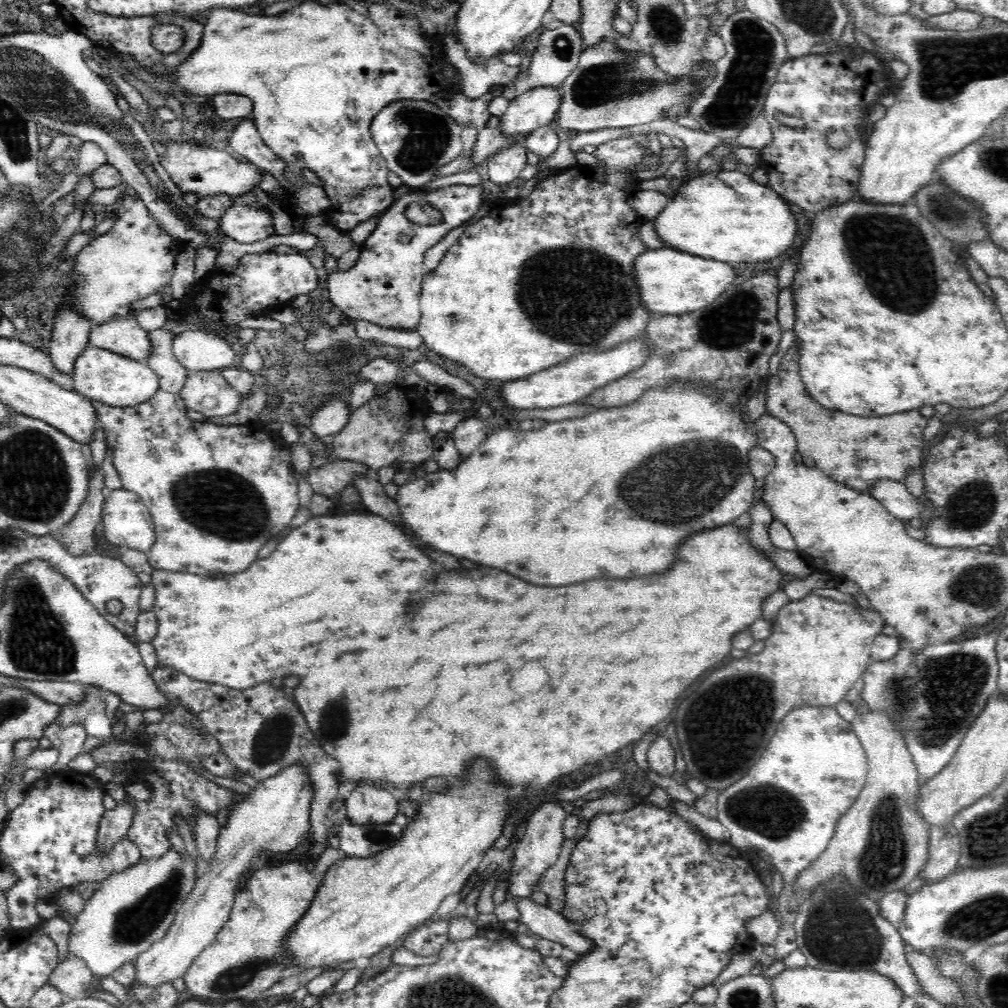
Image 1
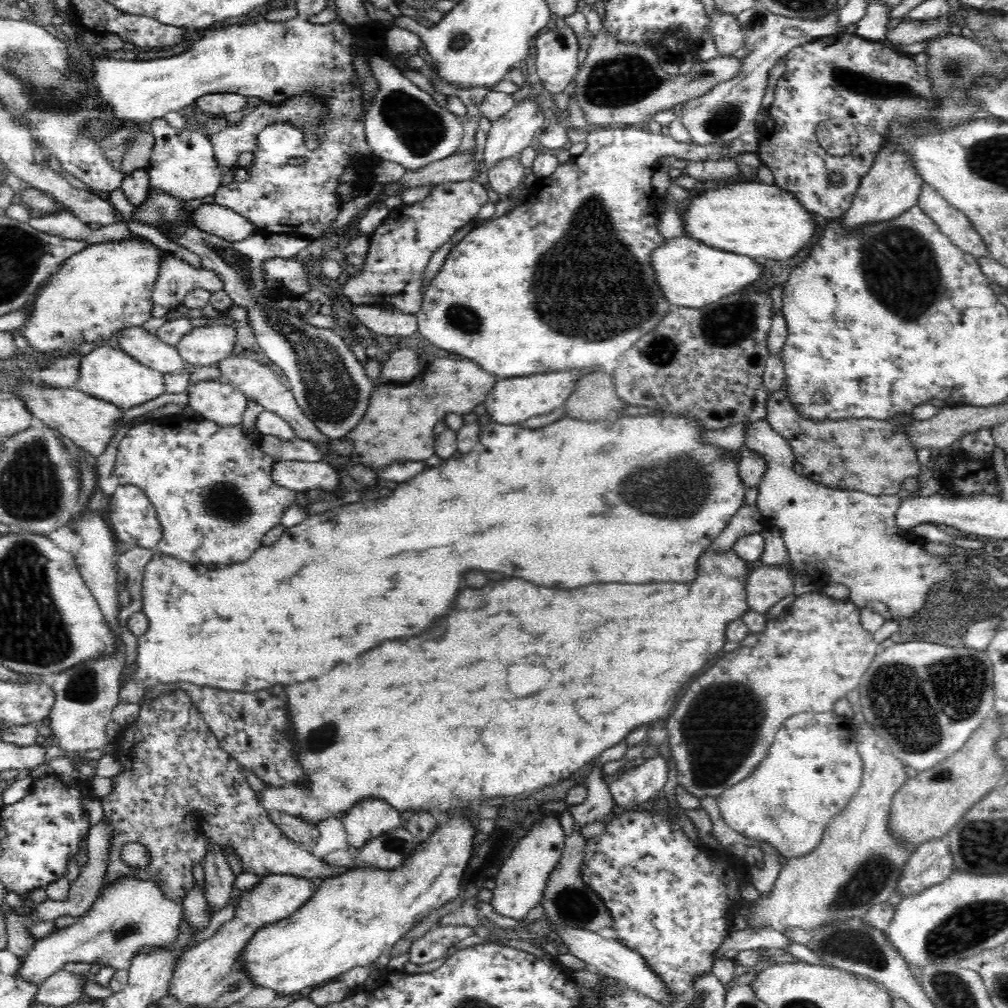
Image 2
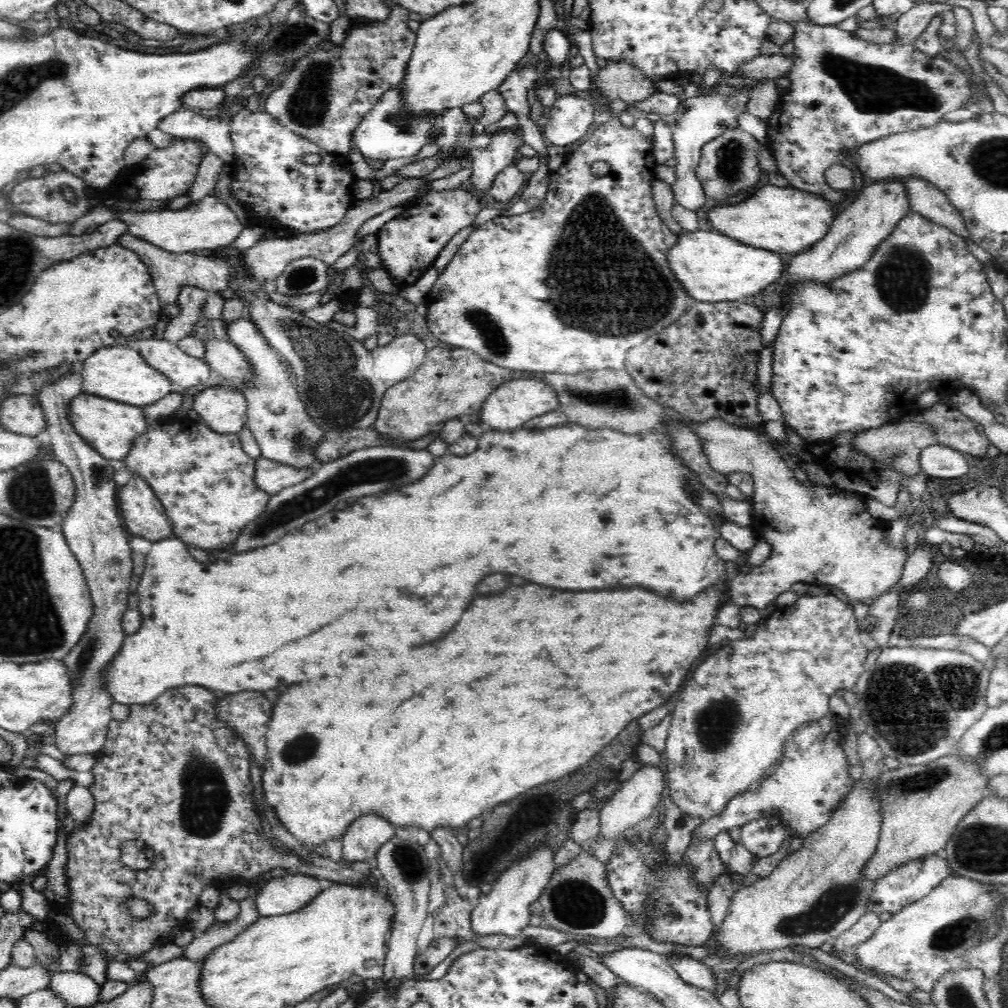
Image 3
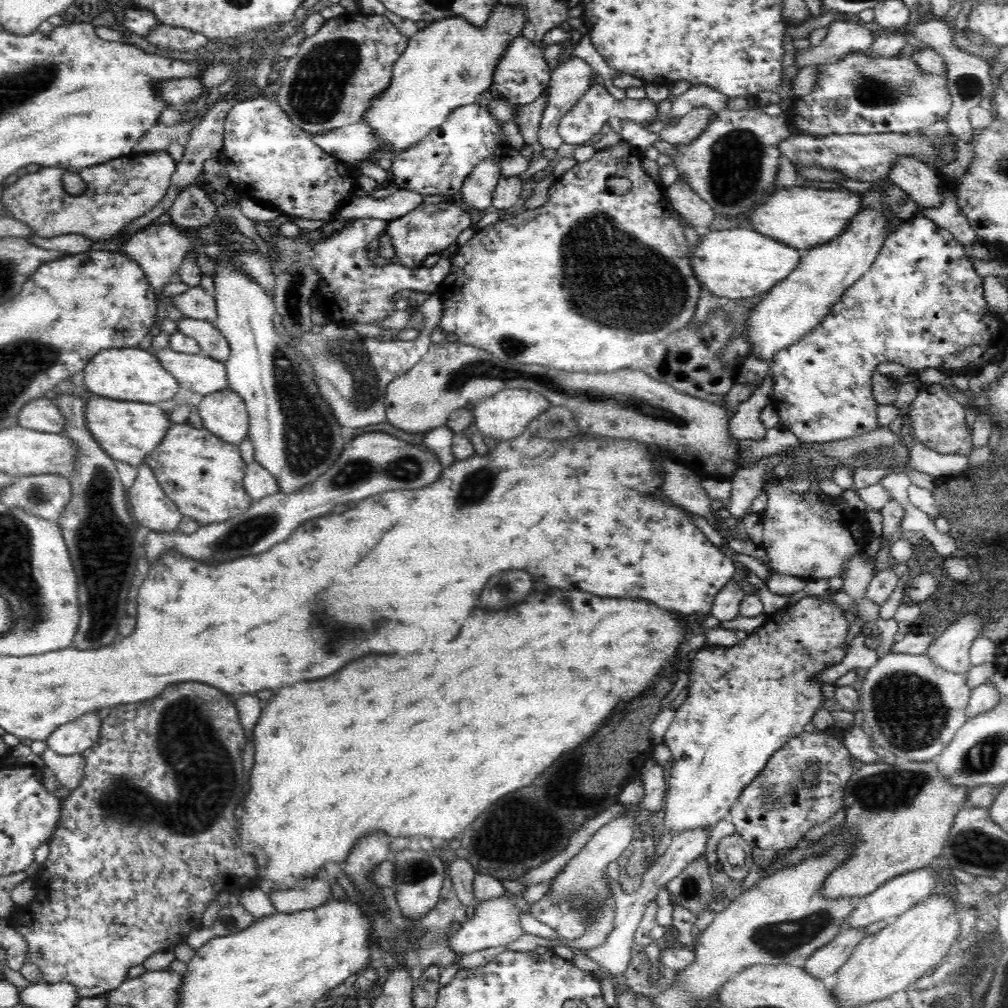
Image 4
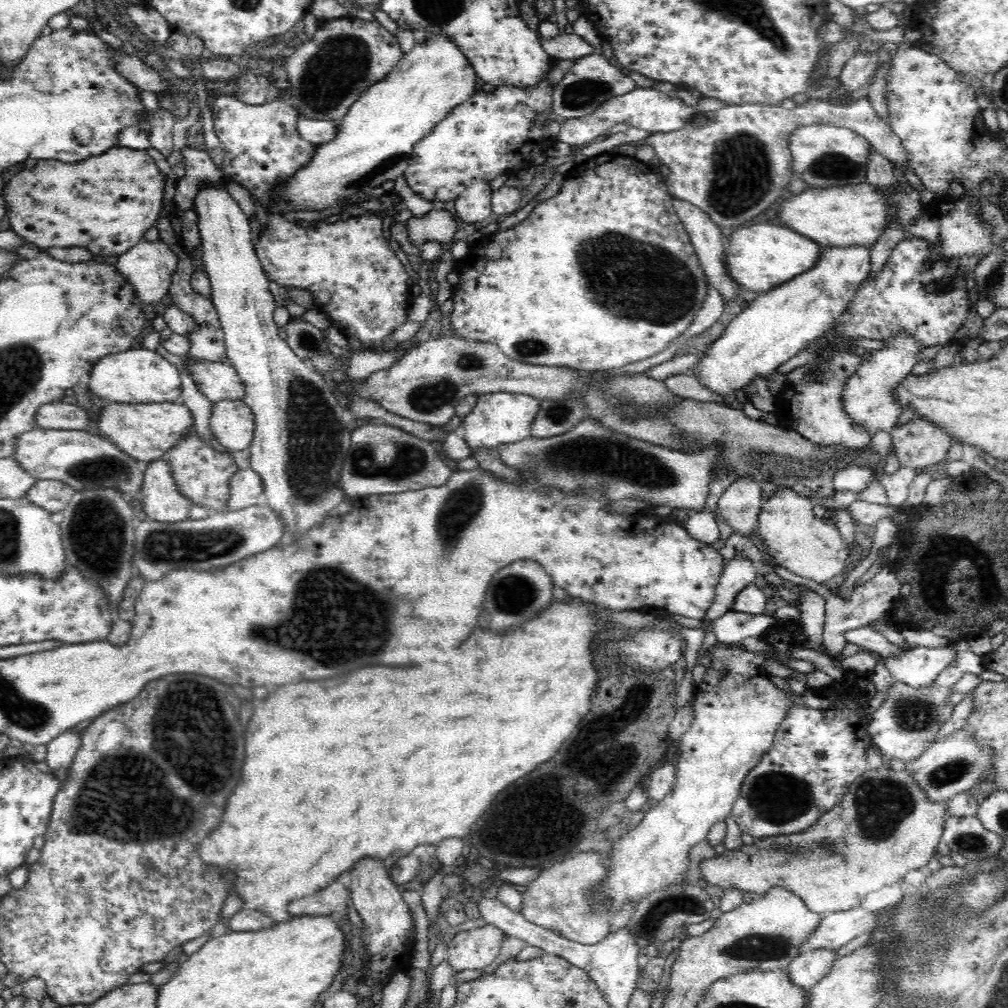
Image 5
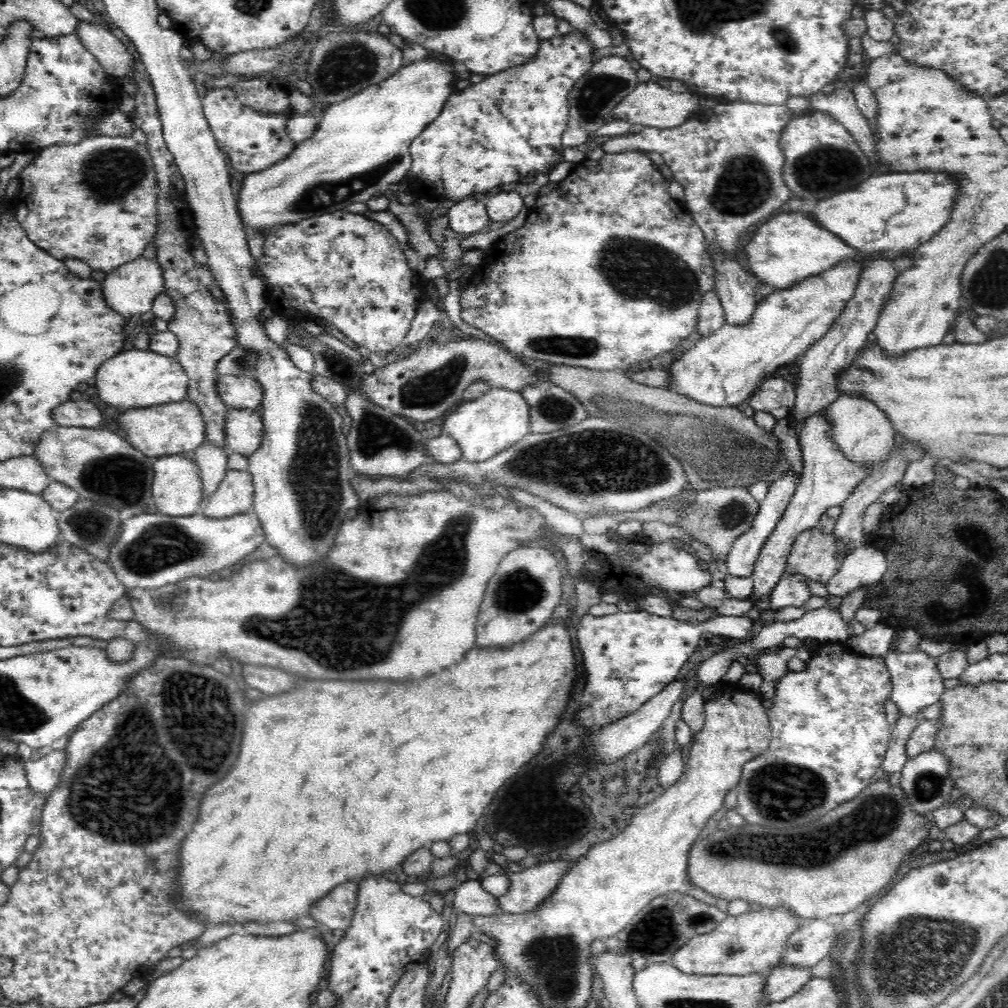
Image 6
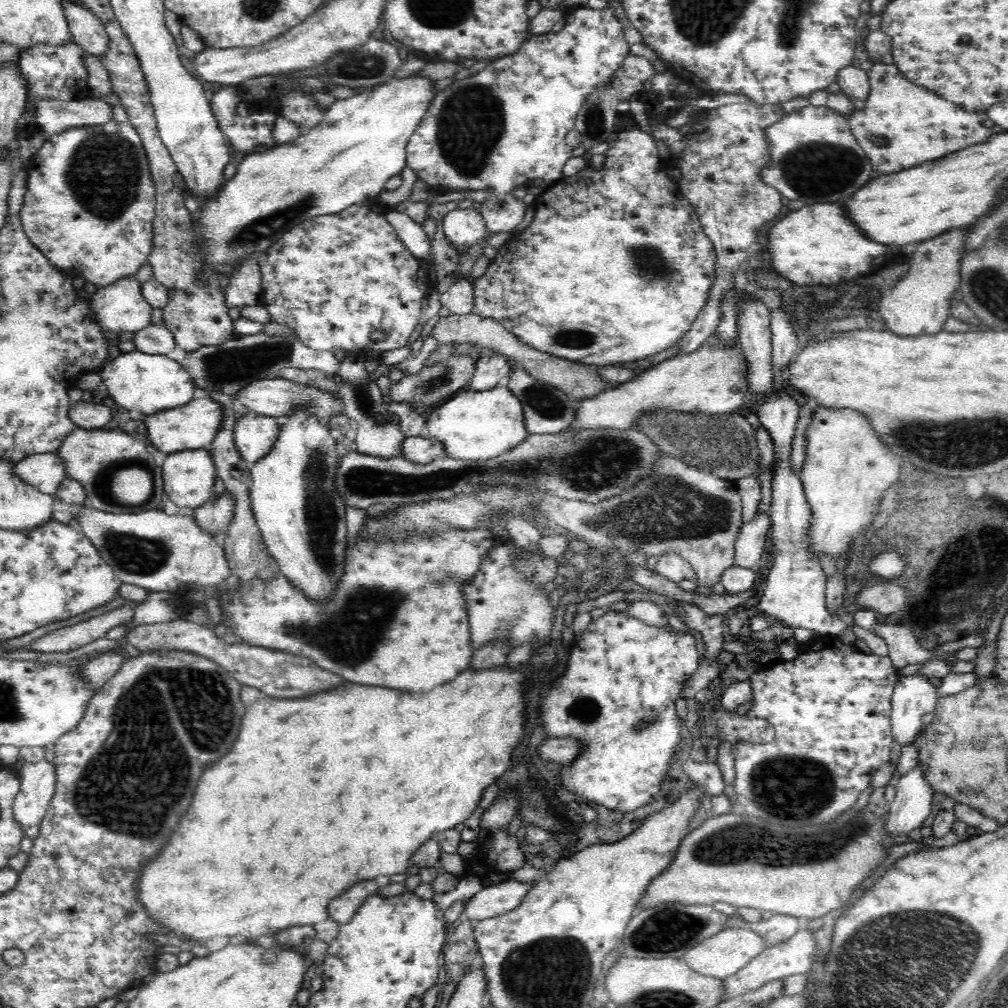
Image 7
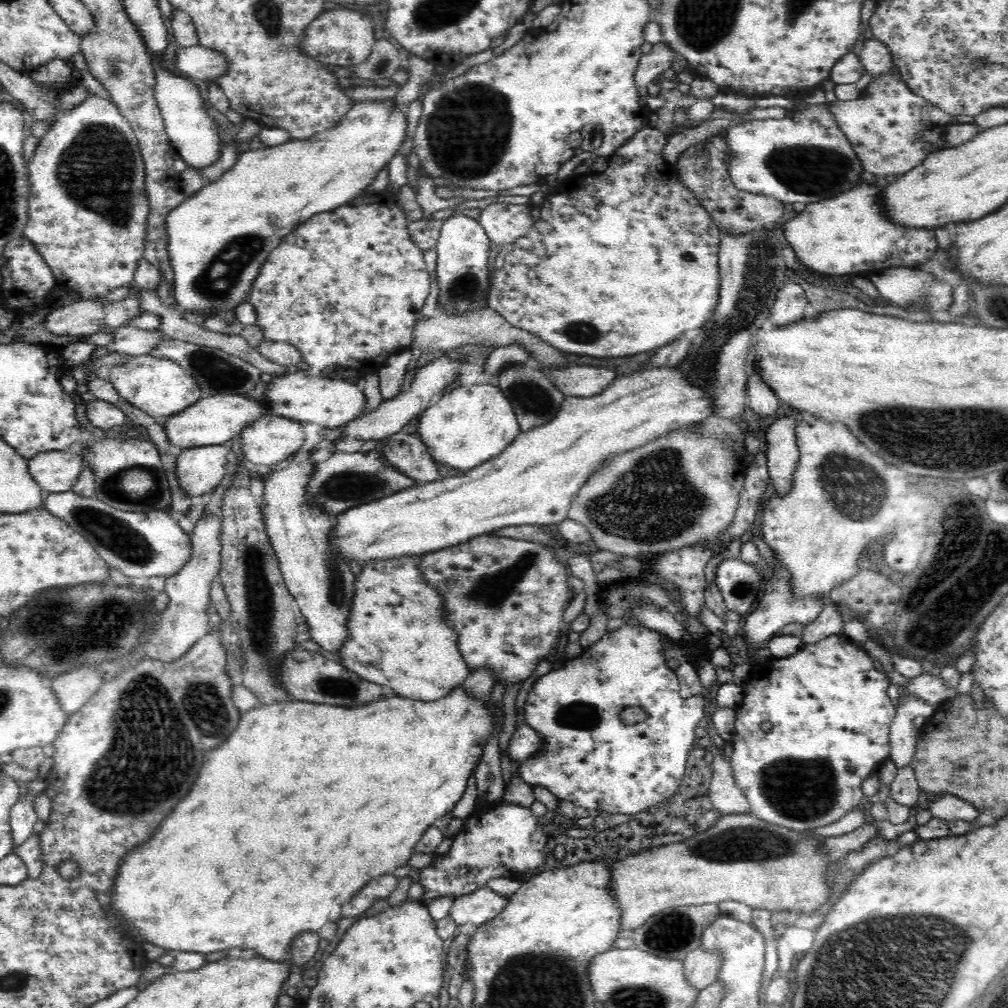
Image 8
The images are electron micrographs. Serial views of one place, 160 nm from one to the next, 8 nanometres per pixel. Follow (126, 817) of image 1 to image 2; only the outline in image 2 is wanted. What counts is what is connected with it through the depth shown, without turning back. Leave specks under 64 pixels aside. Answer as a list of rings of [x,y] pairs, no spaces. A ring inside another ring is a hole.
[[[98,822],[89,828],[87,832],[88,841],[88,860],[84,867],[80,868],[80,872],[75,881],[70,883],[70,890],[68,896],[61,901],[48,900],[42,901],[35,906],[35,909],[31,912],[30,916],[25,916],[26,924],[38,923],[43,921],[57,922],[60,916],[80,917],[89,911],[96,898],[106,886],[104,878],[107,869],[108,862],[108,849],[112,838],[112,829],[107,822]]]

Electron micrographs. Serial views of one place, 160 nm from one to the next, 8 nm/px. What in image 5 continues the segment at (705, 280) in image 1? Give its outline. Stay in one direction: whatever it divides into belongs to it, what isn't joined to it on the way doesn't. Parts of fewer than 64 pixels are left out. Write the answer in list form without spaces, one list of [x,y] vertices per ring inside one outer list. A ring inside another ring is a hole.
[[[756,224],[749,228],[734,229],[729,238],[729,246],[724,249],[726,269],[732,275],[732,279],[738,286],[760,294],[814,268],[822,252],[820,243],[800,235],[800,232],[795,232],[783,224]]]

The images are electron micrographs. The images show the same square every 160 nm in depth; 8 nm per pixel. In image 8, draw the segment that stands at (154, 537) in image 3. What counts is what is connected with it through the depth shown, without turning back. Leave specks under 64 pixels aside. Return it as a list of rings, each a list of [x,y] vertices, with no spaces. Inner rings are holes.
[[[227,444],[178,451],[176,474],[188,497],[197,501],[220,484],[227,473],[228,454],[230,454],[230,448]]]

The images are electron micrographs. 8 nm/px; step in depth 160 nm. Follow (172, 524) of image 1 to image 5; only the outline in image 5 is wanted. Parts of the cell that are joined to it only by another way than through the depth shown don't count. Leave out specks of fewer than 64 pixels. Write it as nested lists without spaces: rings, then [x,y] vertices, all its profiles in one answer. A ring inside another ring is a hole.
[[[195,428],[186,432],[185,438],[174,448],[171,448],[161,459],[170,463],[172,479],[176,481],[178,491],[188,497],[192,504],[204,505],[213,512],[224,512],[228,502],[229,480],[240,469],[234,462],[232,451],[217,446],[204,445],[204,441],[197,436]]]

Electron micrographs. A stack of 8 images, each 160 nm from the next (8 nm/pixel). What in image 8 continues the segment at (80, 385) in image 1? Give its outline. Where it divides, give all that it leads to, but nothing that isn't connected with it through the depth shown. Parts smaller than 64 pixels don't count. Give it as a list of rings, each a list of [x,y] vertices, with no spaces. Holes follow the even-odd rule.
[[[149,354],[127,356],[126,362],[116,365],[106,377],[120,396],[150,416],[170,417],[202,398],[194,378],[180,365],[173,360],[154,358]]]

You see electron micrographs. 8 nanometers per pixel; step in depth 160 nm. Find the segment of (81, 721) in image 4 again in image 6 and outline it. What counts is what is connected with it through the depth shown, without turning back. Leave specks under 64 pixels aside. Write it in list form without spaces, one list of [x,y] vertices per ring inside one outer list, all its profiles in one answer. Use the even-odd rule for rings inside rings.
[[[65,749],[52,751],[38,760],[28,759],[24,766],[28,778],[28,787],[32,792],[48,795],[59,784],[66,760]]]

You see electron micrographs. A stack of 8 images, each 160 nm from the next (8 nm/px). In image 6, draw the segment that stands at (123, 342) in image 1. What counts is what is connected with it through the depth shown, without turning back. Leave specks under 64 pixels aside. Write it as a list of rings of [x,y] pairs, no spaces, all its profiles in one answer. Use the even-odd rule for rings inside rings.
[[[216,375],[216,392],[230,408],[246,408],[259,411],[264,391],[255,377]]]

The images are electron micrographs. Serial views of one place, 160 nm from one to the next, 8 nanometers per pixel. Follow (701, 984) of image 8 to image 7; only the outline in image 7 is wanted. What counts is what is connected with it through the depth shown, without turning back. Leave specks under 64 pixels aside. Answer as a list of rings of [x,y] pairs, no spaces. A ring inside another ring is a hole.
[[[722,929],[710,938],[704,938],[702,942],[690,948],[682,960],[688,964],[692,970],[698,972],[702,976],[712,976],[714,978],[723,979],[725,976],[737,973],[744,968],[752,959],[755,959],[765,948],[764,939],[760,938],[751,930],[738,929]]]

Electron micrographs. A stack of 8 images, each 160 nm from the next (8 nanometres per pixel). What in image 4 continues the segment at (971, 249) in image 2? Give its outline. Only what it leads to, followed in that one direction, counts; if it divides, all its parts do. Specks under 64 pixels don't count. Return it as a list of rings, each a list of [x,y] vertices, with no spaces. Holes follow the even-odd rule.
[[[902,155],[899,158],[888,172],[890,181],[906,192],[918,208],[938,206],[944,197],[936,170],[912,155]]]

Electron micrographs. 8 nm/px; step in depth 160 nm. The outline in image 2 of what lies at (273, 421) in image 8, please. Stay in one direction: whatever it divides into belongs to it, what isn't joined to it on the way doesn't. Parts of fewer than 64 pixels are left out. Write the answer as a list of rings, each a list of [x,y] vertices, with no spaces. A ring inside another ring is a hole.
[[[216,379],[204,380],[190,385],[187,392],[190,408],[202,418],[223,427],[242,422],[249,398],[235,385]]]

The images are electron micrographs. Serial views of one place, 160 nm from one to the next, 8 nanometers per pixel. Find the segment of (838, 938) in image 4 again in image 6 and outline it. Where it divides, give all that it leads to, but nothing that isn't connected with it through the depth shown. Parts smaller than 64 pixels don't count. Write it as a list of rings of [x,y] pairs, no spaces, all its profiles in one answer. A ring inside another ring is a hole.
[[[778,966],[767,976],[763,990],[765,1004],[782,1002],[796,994],[810,979],[811,968]]]

